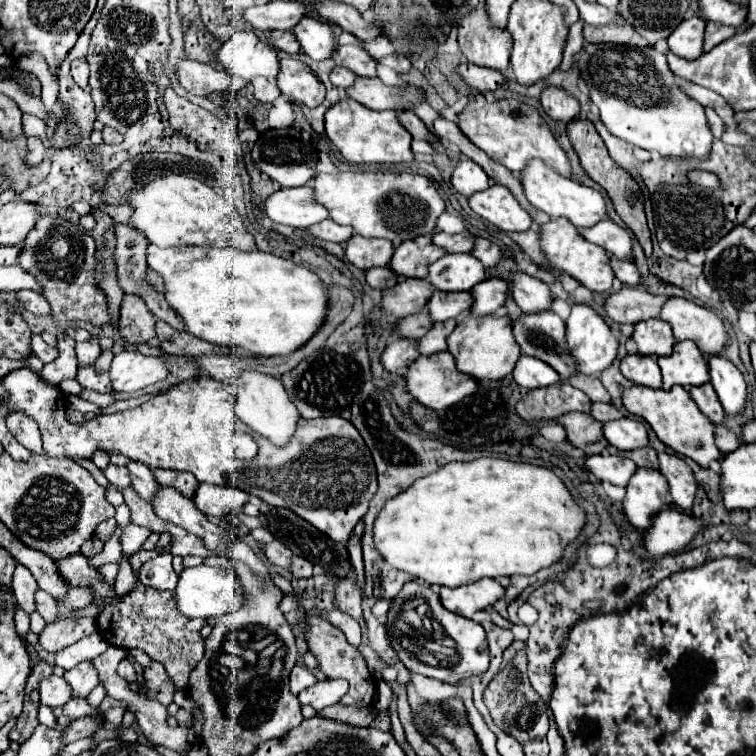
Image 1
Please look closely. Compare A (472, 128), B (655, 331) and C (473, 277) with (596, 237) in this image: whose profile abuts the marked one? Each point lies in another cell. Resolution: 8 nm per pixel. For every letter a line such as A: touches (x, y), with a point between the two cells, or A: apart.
A: apart
B: apart
C: apart

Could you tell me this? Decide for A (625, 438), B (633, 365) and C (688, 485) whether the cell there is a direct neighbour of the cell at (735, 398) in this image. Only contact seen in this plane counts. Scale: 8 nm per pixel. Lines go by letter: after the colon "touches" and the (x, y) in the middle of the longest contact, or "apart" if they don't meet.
A: apart
B: apart
C: apart

